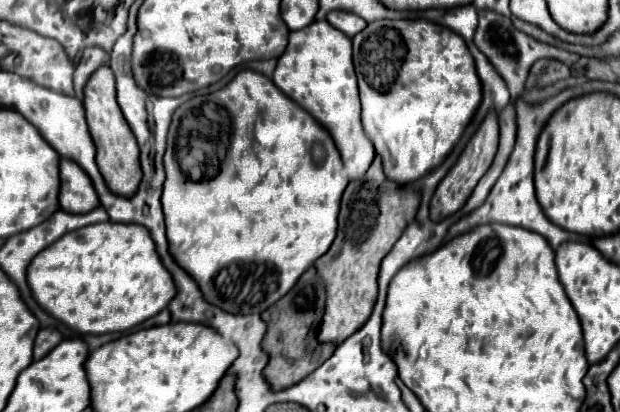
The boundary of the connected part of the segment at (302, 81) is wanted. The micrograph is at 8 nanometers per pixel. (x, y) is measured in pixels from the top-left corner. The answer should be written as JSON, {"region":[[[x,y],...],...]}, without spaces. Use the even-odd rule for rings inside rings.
{"region":[[[316,20],[310,28],[290,32],[288,48],[284,56],[278,58],[272,82],[330,132],[344,162],[344,176],[348,180],[364,178],[376,154],[360,120],[360,98],[352,64],[352,40],[348,40],[344,32],[332,28],[326,20]]]}

